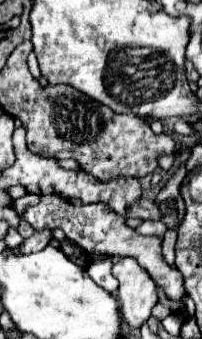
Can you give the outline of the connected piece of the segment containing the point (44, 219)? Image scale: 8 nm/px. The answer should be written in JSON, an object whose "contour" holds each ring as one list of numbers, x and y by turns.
{"contour":[[45,195,37,205,27,207,21,217,35,227,37,231,49,227,49,229,61,229,67,239,73,239,79,247,83,247,87,253,107,253,117,257,135,257,143,269,153,277,153,281,163,287,167,297,171,299,183,299,183,277,179,271,173,271,163,255,161,255,161,241,163,237,143,237,135,229,131,229,123,217,119,217,109,205,105,203,93,203,83,205,79,199,63,199,61,195]]}

